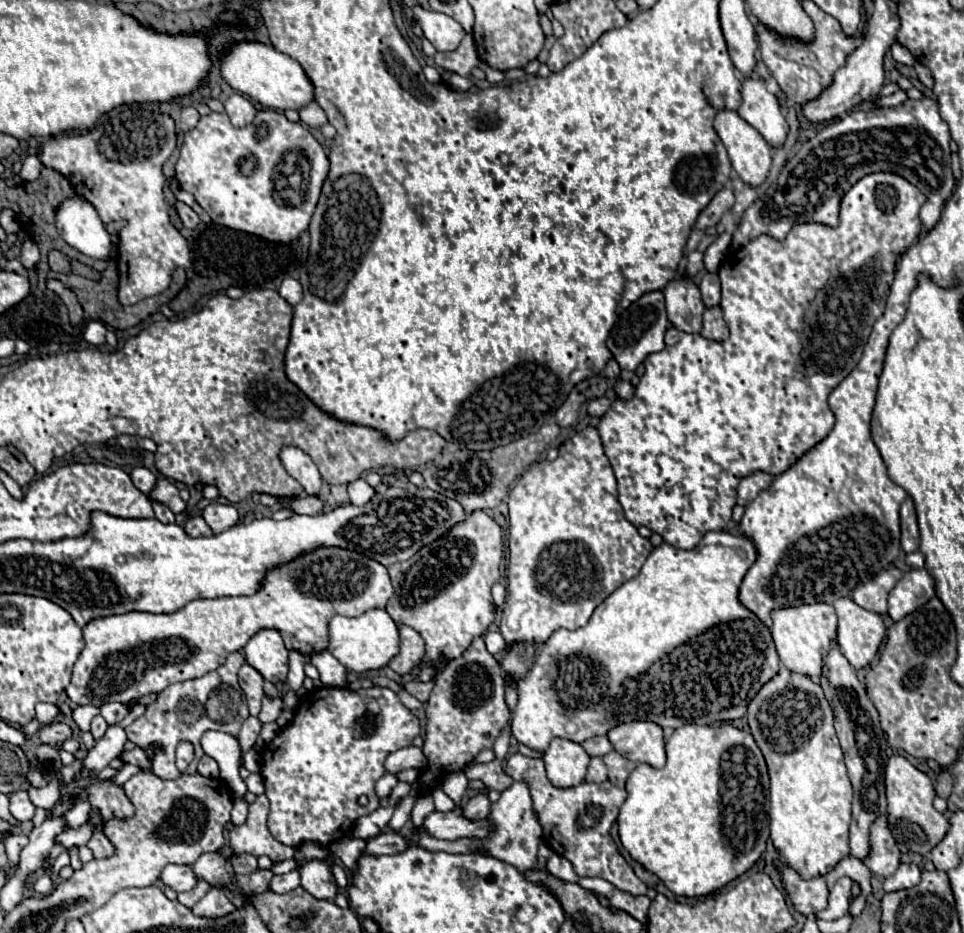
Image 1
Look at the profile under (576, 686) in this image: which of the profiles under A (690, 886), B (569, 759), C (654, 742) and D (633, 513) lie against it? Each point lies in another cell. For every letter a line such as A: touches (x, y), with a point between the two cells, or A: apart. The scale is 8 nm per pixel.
A: touches (702, 724)
B: touches (560, 737)
C: touches (634, 720)
D: touches (696, 544)

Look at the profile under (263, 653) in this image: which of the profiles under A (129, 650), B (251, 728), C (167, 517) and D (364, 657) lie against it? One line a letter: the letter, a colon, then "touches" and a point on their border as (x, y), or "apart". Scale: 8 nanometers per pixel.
A: touches (265, 629)
B: apart
C: apart
D: apart

